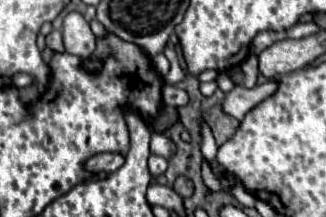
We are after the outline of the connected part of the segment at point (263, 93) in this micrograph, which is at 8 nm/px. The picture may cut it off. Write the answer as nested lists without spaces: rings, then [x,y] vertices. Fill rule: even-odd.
[[[239,66],[229,70],[231,79],[235,82],[235,87],[225,95],[223,101],[223,113],[235,117],[235,119],[243,119],[243,115],[247,115],[253,107],[257,107],[267,95],[271,95],[271,91],[275,91],[277,83],[269,81],[265,85],[255,85],[253,89],[245,89],[243,87],[242,70]]]

